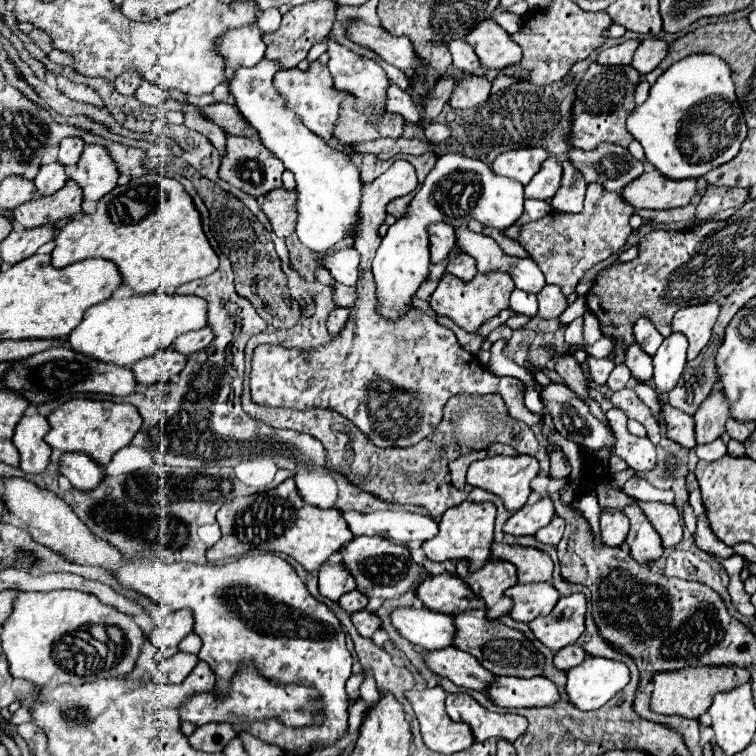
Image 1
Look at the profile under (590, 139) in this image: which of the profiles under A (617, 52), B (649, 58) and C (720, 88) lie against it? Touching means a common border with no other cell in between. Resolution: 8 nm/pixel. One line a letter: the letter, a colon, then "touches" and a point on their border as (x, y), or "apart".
A: touches (612, 65)
B: touches (637, 69)
C: touches (626, 122)

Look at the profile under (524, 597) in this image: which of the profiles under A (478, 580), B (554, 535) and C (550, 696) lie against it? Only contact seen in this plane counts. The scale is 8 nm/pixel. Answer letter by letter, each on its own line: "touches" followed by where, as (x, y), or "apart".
A: touches (510, 596)
B: apart
C: apart

